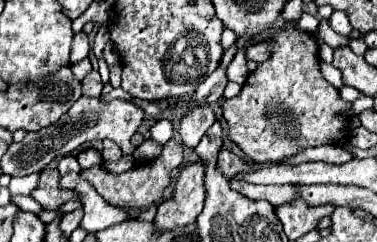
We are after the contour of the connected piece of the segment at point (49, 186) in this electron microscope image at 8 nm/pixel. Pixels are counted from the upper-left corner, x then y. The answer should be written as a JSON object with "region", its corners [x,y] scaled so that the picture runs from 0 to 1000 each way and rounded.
{"region":[[[119,694],[103,719],[98,777],[82,793],[82,810],[119,860],[119,868],[146,868],[156,843],[178,826],[199,826],[194,793],[172,793],[156,777],[156,711],[146,694]]]}

